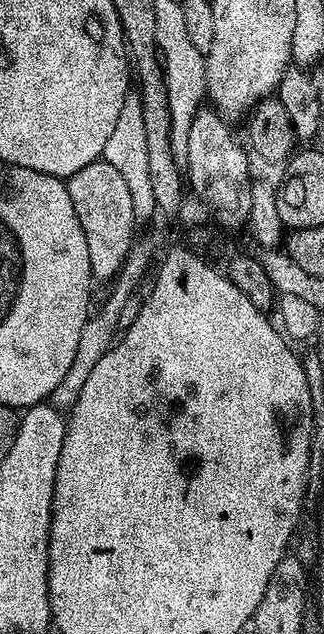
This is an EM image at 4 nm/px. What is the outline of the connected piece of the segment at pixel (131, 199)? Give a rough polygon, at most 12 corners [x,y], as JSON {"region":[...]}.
{"region":[[98,159],[68,178],[96,275],[118,273],[138,230],[124,170]]}

